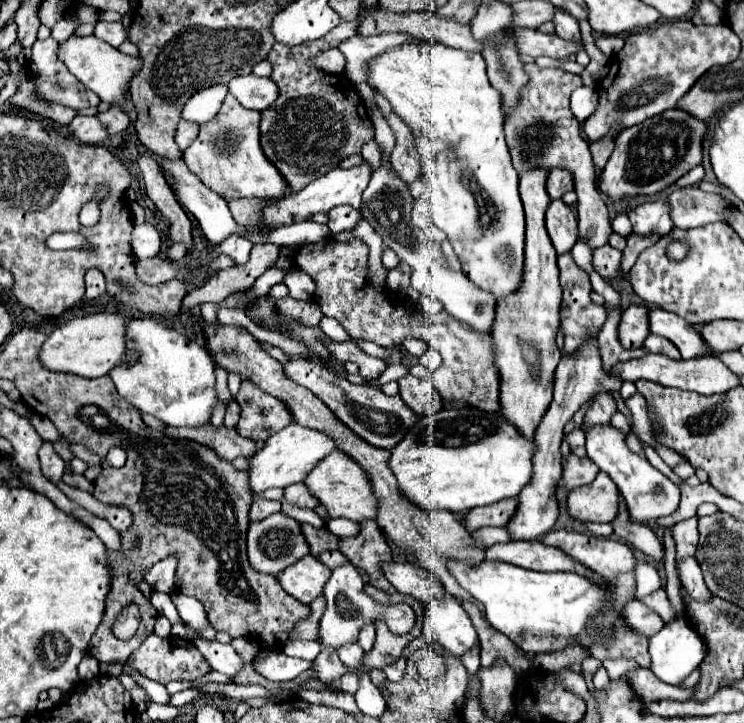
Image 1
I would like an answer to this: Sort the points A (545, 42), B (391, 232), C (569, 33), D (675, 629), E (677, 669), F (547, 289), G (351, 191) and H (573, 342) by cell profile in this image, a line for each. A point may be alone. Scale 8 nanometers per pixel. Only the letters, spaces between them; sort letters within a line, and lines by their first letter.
A
B
C
D E
F
G
H

